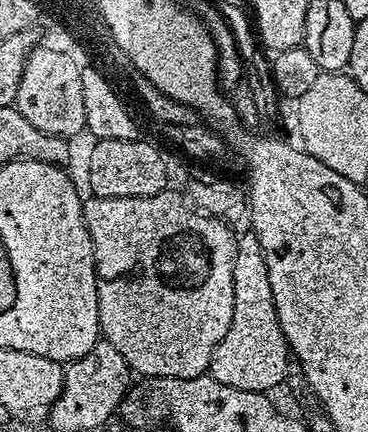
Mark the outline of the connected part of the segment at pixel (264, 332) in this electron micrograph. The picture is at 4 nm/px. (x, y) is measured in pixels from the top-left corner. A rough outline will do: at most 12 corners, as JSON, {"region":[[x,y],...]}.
{"region":[[237,237],[233,314],[208,376],[265,393],[286,380],[267,259]]}

